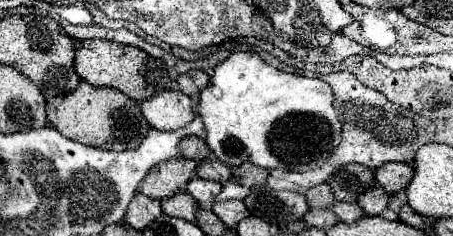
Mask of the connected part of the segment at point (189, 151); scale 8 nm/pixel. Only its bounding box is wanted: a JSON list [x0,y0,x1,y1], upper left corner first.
[181,137,211,161]

